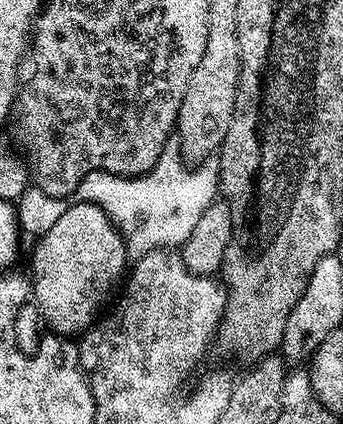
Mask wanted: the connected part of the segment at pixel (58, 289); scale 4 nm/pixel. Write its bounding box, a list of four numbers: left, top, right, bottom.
[31,203,127,338]

